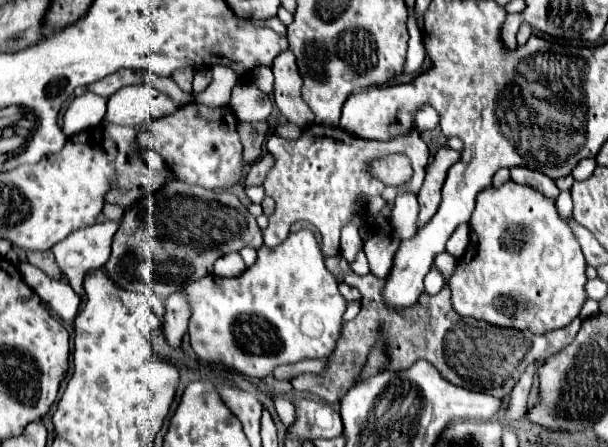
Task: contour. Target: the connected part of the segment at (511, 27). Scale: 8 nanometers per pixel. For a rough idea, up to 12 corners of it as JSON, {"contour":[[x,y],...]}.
{"contour":[[506,22],[500,28],[500,40],[508,50],[516,48],[516,22]]}

